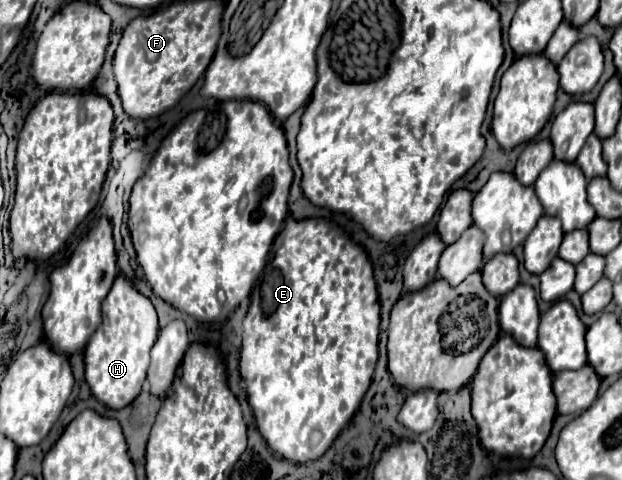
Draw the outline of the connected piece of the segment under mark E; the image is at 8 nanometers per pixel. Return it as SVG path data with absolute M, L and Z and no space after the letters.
M309 218L309 220L301 220L301 222L287 220L285 228L279 232L279 236L273 242L273 258L271 258L269 266L265 266L265 270L263 270L261 284L259 284L259 300L251 300L249 312L243 320L243 346L241 346L239 356L239 372L245 382L245 392L247 392L251 408L253 408L257 428L275 454L279 454L281 458L291 460L295 464L307 464L307 462L321 458L327 452L327 448L335 442L339 432L355 416L355 412L361 406L361 400L371 384L375 364L379 358L379 350L377 350L379 322L381 322L379 294L377 294L377 284L373 278L373 268L371 268L371 262L369 262L365 250L361 246L357 246L339 226L329 224L323 218Z

